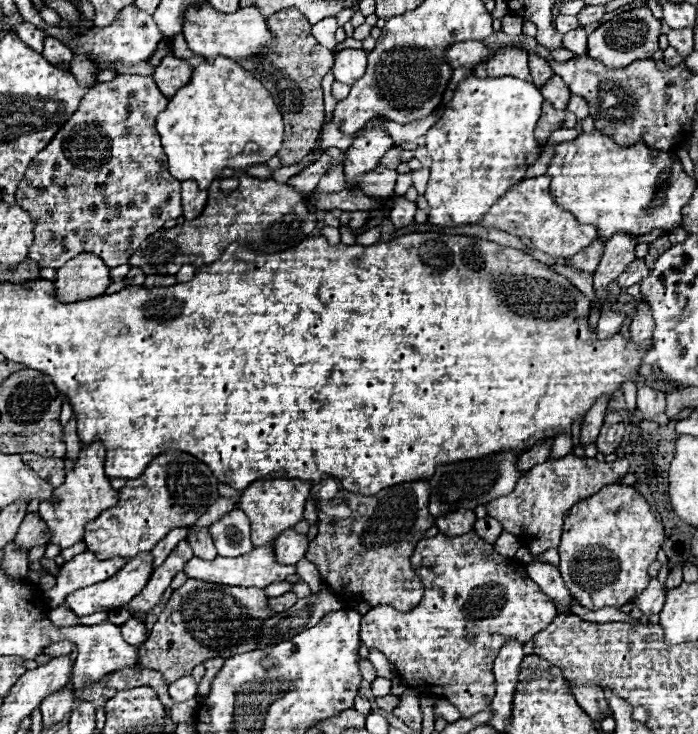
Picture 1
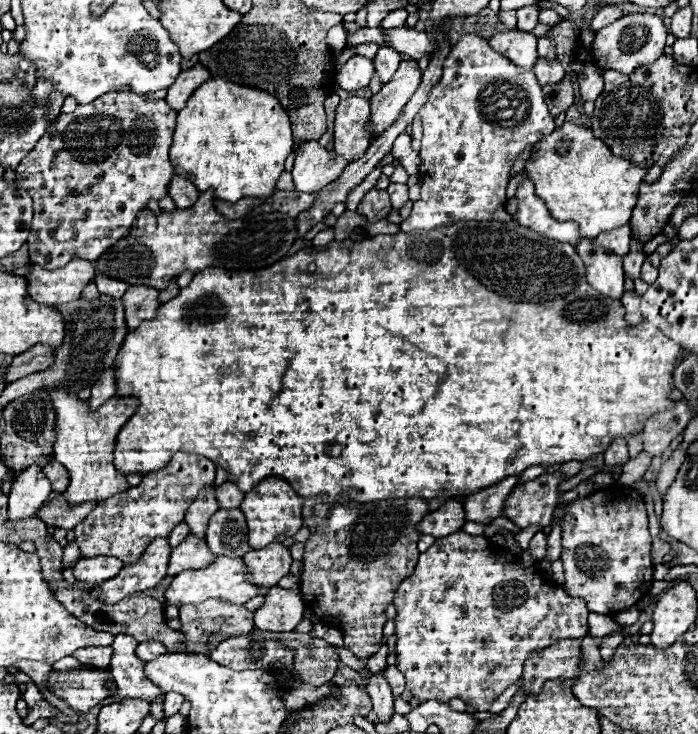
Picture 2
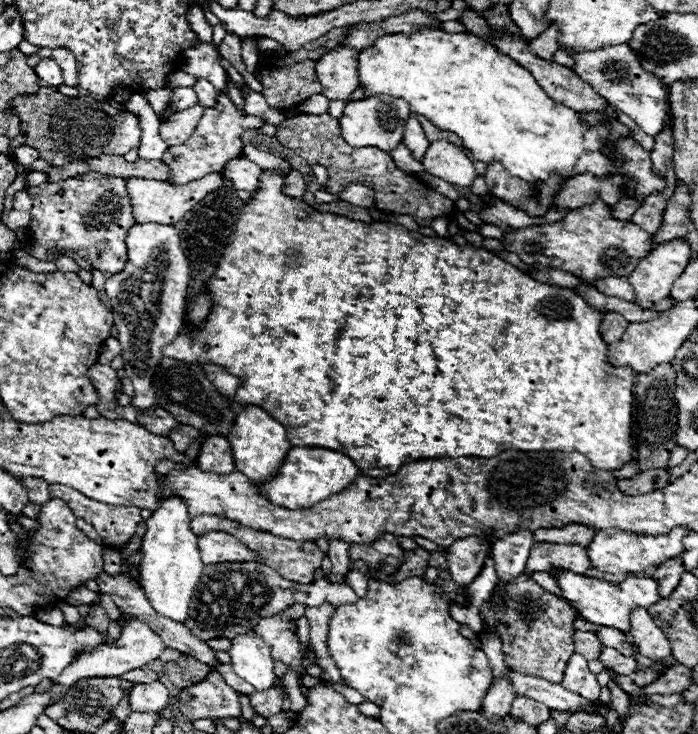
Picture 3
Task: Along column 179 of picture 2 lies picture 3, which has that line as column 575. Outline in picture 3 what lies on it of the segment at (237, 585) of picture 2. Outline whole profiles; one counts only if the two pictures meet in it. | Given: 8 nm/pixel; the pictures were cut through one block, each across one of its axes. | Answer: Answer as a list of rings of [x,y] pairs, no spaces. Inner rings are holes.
[[[566,572],[560,578],[556,578],[556,582],[564,592],[564,596],[580,610],[580,614],[588,622],[598,626],[610,626],[620,632],[630,630],[630,614],[632,610],[636,610],[636,606],[644,606],[648,610],[652,604],[660,600],[660,586],[652,578],[626,578],[620,584],[612,584],[596,578],[586,578],[582,574]]]

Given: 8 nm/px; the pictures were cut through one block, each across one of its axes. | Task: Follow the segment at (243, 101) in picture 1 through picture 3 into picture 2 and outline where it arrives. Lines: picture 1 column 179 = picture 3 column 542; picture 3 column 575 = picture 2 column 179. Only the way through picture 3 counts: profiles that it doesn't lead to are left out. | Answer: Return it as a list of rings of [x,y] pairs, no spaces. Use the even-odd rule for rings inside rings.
[[[214,78],[200,84],[188,104],[178,110],[170,160],[176,174],[188,178],[200,192],[212,188],[216,198],[238,202],[246,196],[272,196],[290,152],[290,120],[278,98],[258,88]]]

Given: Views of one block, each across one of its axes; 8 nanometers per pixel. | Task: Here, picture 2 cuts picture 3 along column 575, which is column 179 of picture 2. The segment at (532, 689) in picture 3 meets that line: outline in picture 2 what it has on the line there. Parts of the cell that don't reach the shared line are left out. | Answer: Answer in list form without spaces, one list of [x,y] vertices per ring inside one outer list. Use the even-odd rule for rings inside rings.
[[[168,692],[166,698],[164,698],[164,716],[168,718],[168,716],[178,714],[178,710],[180,710],[180,706],[182,706],[184,700],[186,700],[186,698],[184,698],[182,694],[178,694],[178,692]]]

